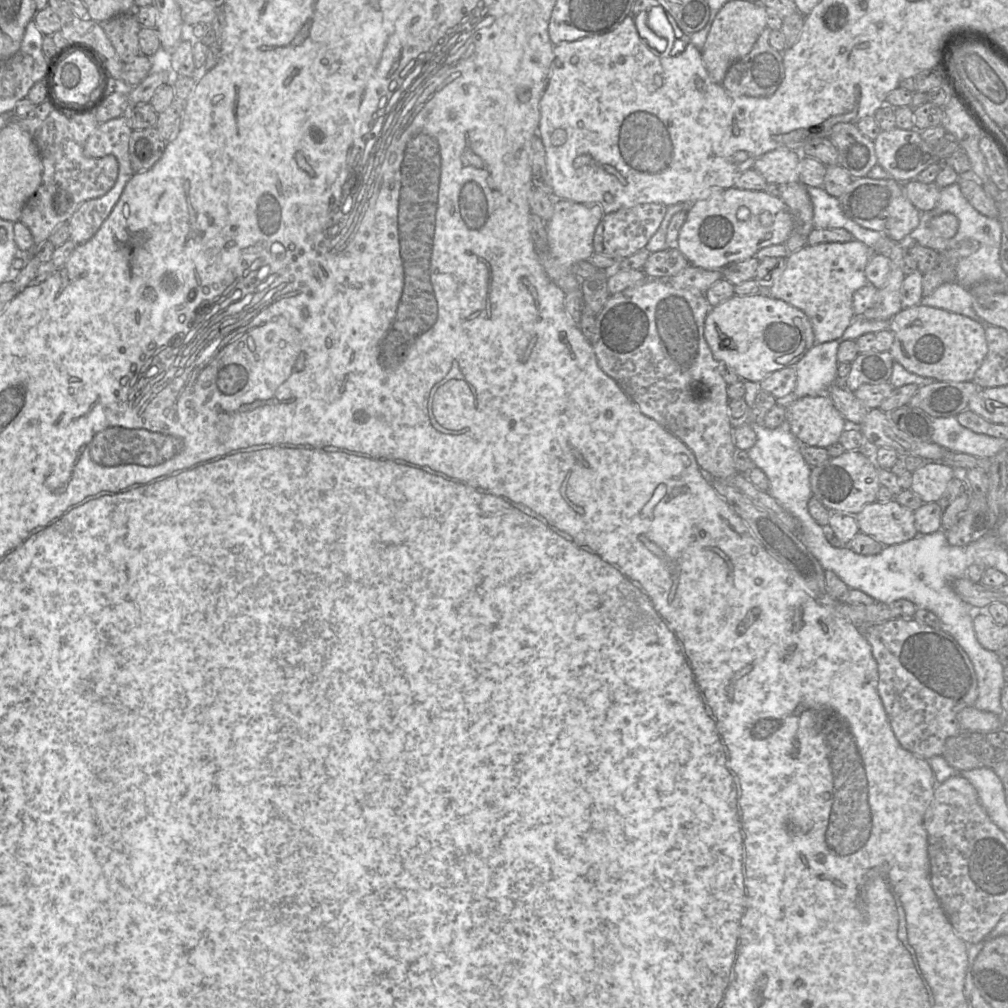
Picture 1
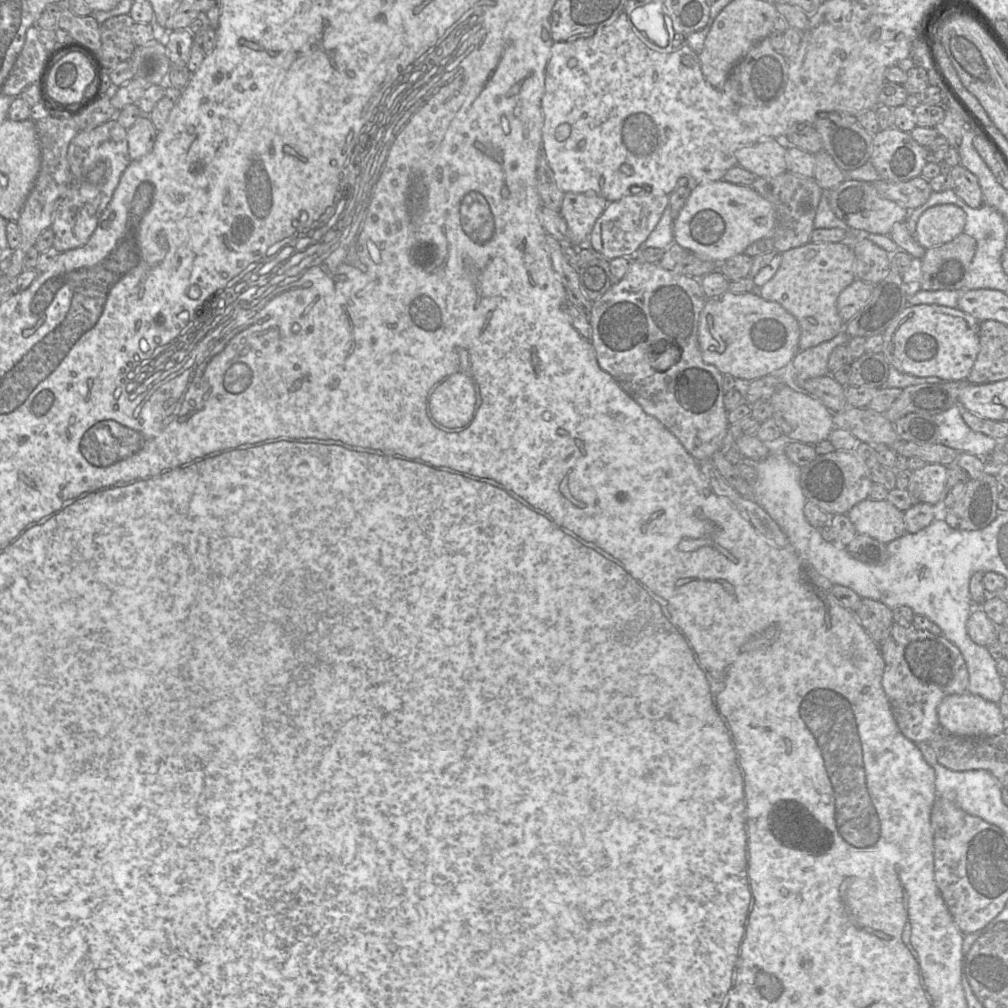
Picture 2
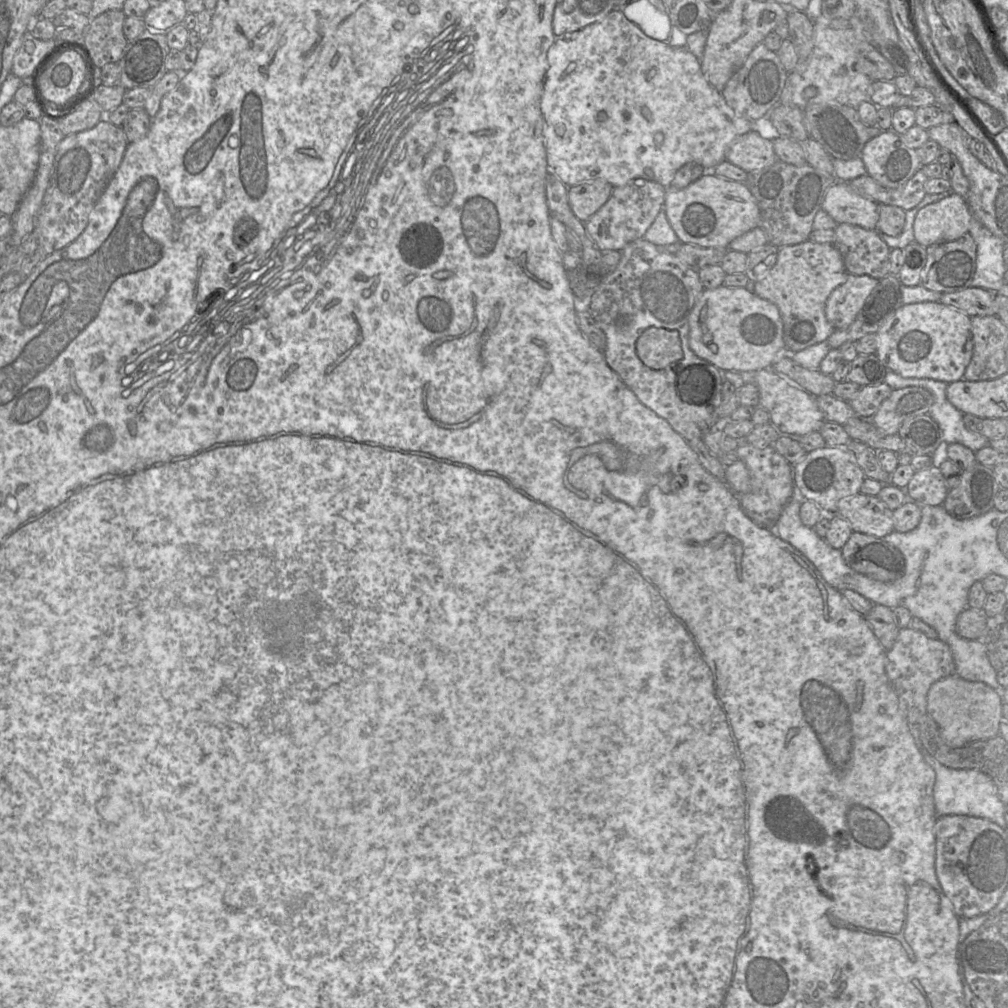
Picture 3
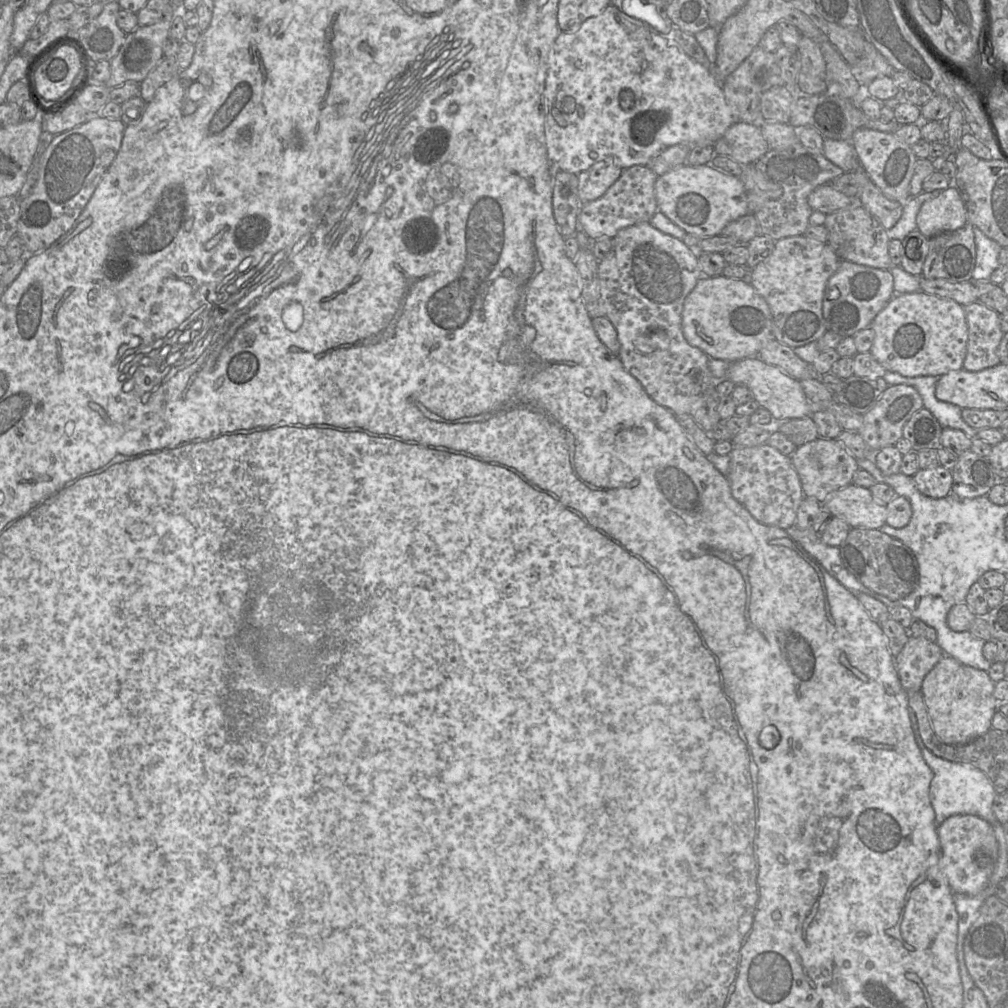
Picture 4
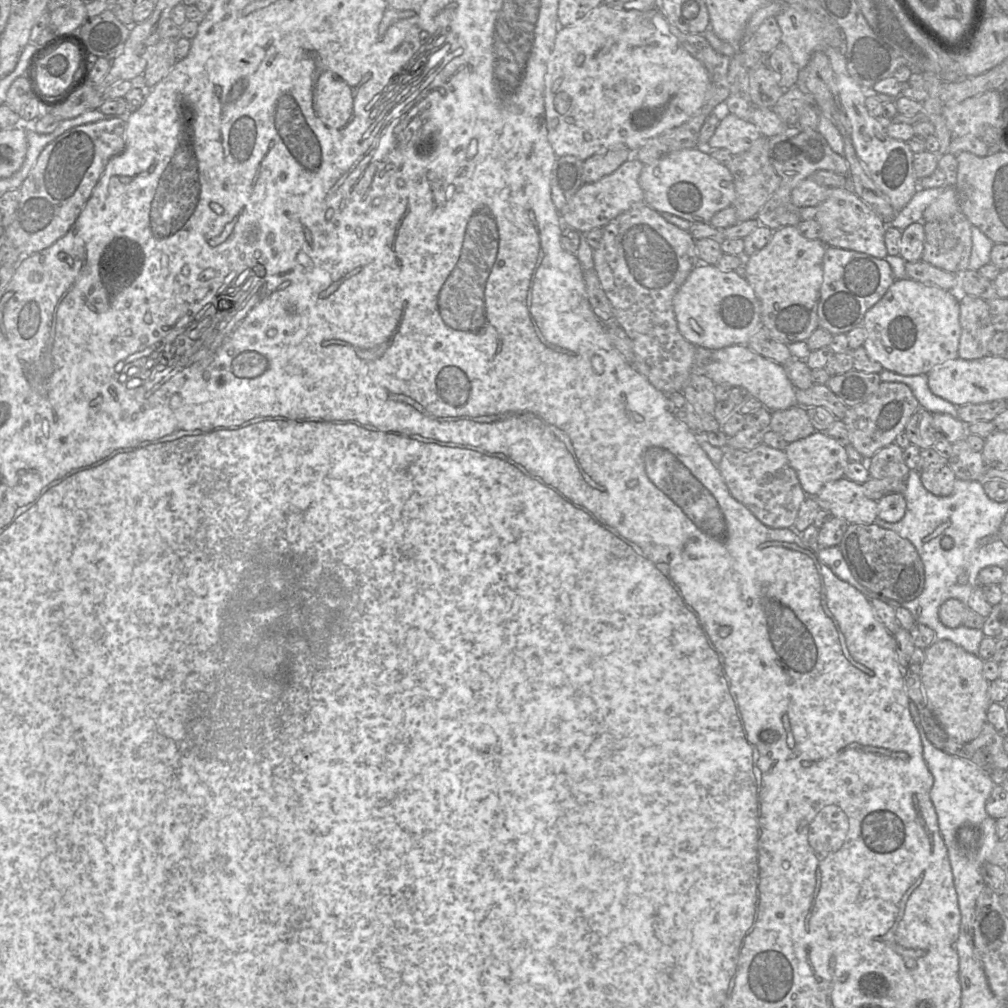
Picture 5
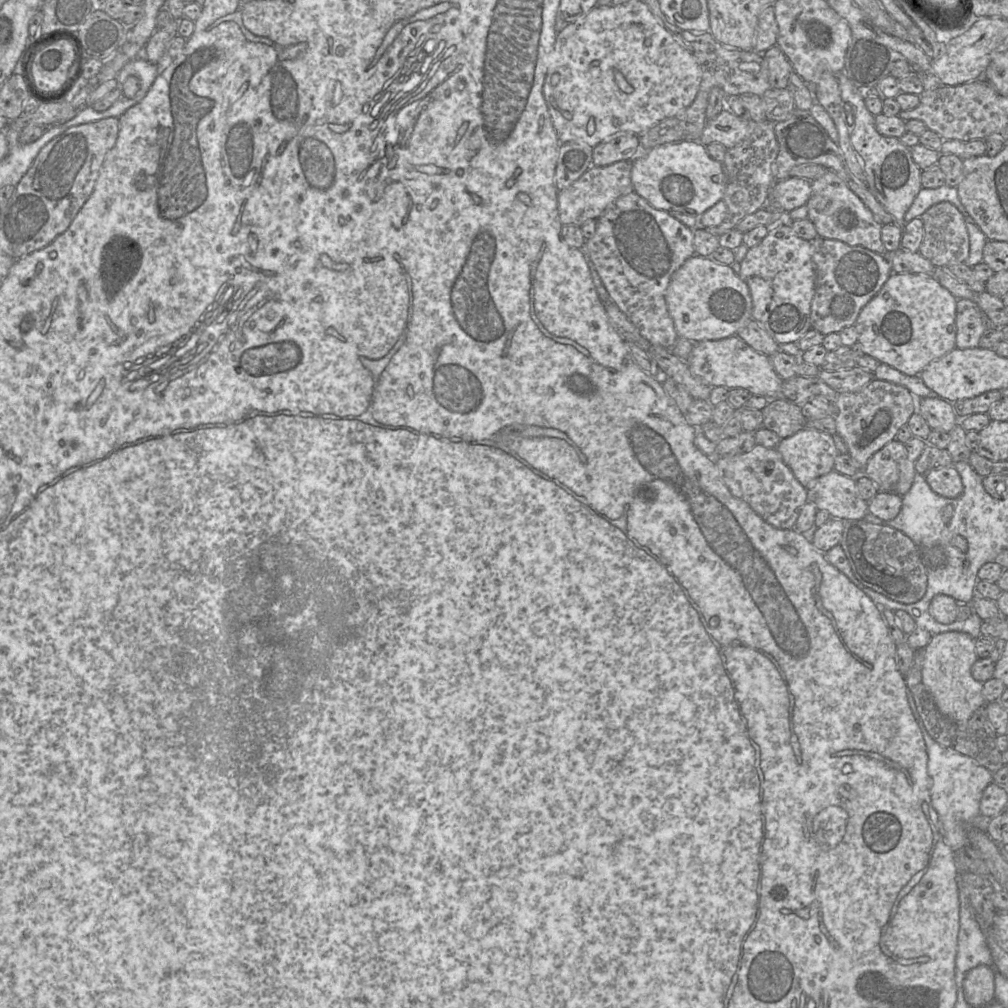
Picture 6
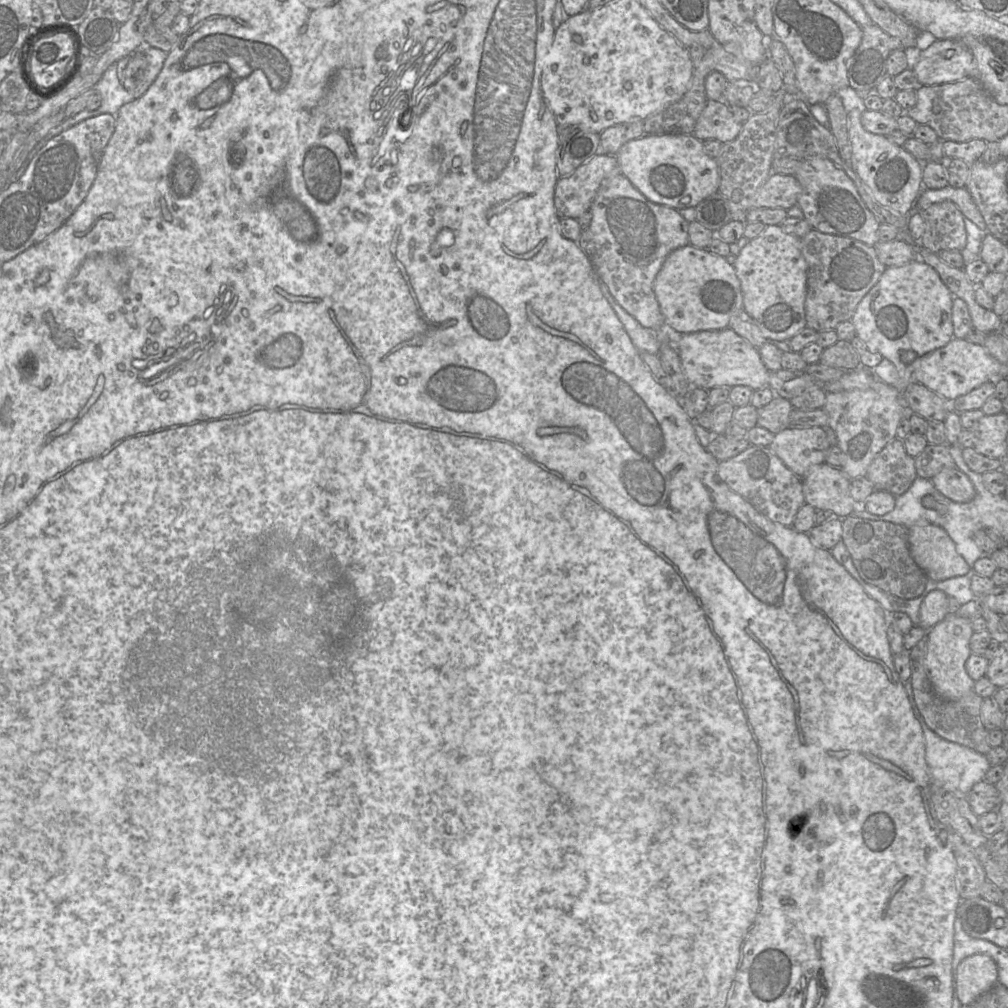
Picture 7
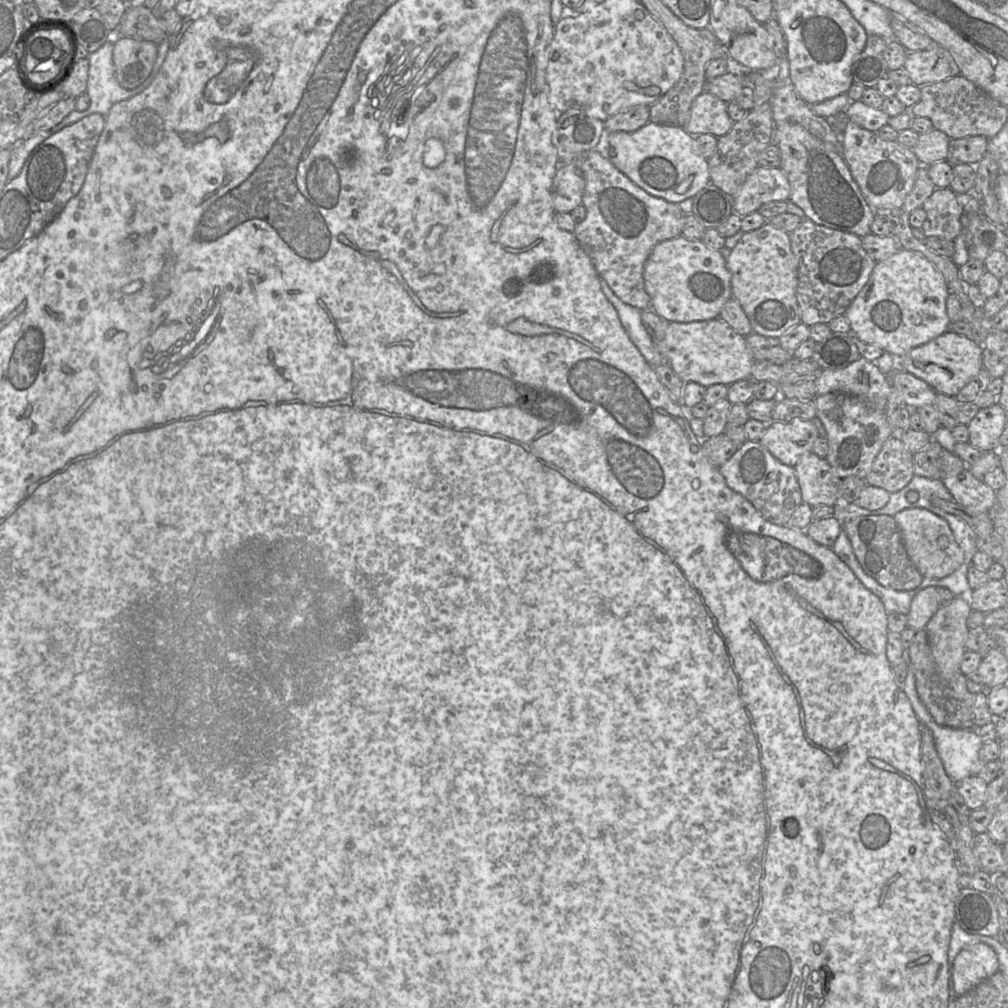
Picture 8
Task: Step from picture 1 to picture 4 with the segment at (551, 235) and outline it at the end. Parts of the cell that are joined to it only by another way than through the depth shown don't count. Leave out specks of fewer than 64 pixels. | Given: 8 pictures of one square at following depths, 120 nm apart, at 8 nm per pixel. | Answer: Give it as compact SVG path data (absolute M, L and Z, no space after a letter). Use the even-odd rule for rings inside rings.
M606 158L578 174L578 196L582 203L594 201L605 194L621 176L623 168L613 158Z

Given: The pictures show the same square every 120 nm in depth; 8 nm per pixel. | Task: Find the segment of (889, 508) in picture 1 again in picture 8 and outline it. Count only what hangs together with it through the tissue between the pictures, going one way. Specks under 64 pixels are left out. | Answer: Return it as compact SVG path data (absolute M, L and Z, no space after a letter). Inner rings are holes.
M814 452L803 454L794 466L801 489L802 502L811 507L834 506L841 479L825 458Z

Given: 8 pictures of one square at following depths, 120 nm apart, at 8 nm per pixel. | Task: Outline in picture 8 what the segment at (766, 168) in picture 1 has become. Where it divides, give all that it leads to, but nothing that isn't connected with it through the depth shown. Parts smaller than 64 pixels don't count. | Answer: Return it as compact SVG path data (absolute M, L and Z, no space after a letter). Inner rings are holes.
M705 90L692 102L690 119L685 130L692 136L712 134L721 137L728 133L734 122L728 115L727 104Z

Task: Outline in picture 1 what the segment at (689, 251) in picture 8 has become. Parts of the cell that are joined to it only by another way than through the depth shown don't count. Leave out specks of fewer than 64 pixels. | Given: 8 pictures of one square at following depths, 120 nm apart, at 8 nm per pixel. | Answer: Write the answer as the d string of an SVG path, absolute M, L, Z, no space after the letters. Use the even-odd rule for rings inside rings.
M760 294L733 295L710 308L704 336L715 359L735 370L741 380L760 383L768 375L794 367L815 345L811 322L800 309L787 302Z

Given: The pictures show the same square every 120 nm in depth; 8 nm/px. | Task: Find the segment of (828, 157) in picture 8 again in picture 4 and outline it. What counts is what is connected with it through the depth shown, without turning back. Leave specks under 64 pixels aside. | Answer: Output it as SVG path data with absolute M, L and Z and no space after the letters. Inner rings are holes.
M855 200L846 208L839 209L826 216L824 226L828 230L828 244L841 260L879 269L891 270L889 255L889 237L883 225Z

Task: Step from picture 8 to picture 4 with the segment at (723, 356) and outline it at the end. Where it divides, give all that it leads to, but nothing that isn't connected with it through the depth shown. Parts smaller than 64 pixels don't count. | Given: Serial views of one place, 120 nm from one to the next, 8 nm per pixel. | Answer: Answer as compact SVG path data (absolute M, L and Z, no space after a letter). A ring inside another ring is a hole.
M757 356L732 362L726 378L736 385L745 385L749 388L757 403L771 413L775 422L812 416L814 412L814 406L805 395L799 380L789 376L777 366L765 363Z

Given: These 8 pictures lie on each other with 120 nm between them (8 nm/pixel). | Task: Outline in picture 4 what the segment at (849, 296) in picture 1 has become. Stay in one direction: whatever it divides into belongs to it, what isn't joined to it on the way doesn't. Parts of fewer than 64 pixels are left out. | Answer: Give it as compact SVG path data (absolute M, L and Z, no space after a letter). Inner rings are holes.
M805 235L776 241L773 252L751 272L751 285L769 305L773 316L772 336L791 348L817 341L827 331L822 305L825 289L841 259L832 247Z

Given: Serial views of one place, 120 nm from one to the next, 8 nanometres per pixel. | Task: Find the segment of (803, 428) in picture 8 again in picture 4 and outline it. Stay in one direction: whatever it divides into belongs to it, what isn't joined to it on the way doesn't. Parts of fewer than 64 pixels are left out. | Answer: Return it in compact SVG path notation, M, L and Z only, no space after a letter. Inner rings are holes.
M822 437L798 446L791 460L800 477L804 497L814 497L820 503L832 492L853 483L853 476L859 469L857 459L837 439Z

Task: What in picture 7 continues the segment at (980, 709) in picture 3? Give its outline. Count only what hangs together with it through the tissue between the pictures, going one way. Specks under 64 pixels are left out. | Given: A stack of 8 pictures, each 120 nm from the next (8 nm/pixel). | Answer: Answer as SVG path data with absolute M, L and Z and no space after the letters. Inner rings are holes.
M949 614L927 631L925 668L935 693L947 701L957 701L974 690L975 681L966 671L966 661L972 654L970 638L974 631L971 619Z

